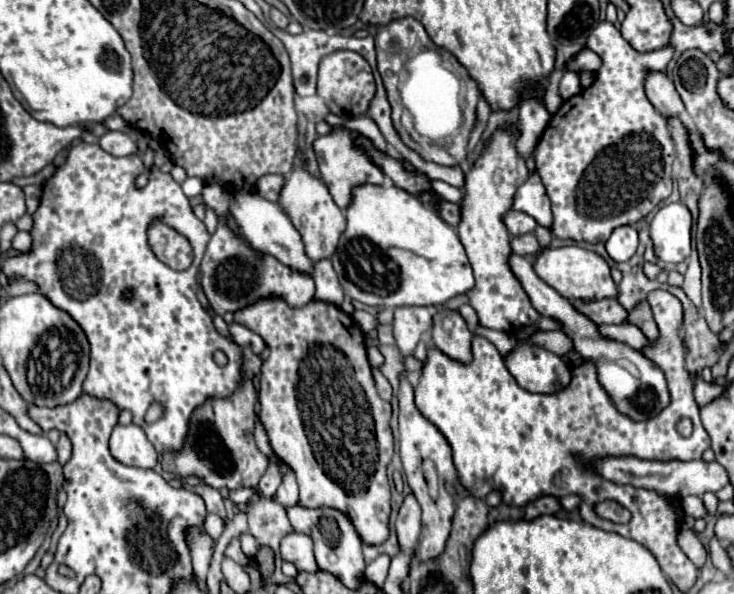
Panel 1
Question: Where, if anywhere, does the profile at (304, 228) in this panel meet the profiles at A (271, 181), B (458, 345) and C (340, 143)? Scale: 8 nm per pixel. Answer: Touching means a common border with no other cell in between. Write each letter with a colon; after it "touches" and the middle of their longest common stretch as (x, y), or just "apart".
A: touches (280, 189)
B: apart
C: touches (331, 194)

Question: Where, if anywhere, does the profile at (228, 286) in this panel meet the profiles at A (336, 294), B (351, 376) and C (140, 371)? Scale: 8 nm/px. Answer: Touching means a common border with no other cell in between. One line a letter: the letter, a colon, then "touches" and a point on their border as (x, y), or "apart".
A: touches (314, 285)
B: touches (275, 296)
C: touches (203, 253)

